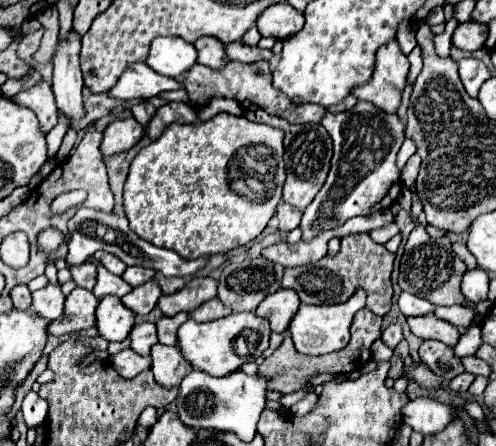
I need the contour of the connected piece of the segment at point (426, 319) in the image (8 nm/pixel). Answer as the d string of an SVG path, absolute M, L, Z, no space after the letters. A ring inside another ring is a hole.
M428 314L428 316L416 316L416 318L408 318L408 324L410 324L410 330L420 336L420 338L428 338L428 340L440 340L444 344L450 344L450 346L456 346L458 338L460 338L460 332L456 326L436 318L434 314Z

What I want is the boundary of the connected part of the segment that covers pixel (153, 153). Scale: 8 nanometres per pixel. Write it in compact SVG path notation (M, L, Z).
M226 112L198 124L170 124L162 138L142 148L130 164L124 184L124 212L130 228L144 240L176 250L184 258L212 256L246 246L262 234L282 200L284 184L284 132L244 116Z

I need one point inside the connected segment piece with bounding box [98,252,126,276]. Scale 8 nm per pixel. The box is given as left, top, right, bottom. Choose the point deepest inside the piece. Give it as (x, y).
(113, 263)

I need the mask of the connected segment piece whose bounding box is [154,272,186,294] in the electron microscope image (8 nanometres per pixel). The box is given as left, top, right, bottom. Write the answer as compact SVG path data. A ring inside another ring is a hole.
M156 272L154 280L160 284L160 288L162 288L164 294L174 294L174 292L182 290L184 284L186 284L184 278L166 278L166 276L162 276L162 272Z

